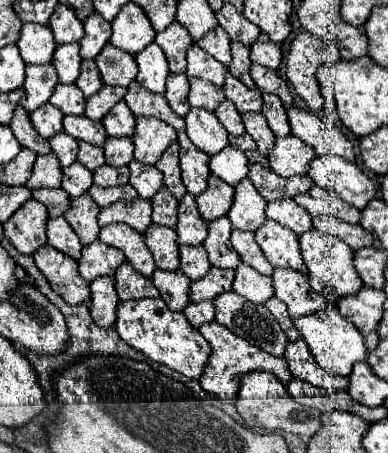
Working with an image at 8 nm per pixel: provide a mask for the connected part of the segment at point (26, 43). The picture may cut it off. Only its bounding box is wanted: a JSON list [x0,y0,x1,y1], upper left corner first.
[16,24,56,64]

